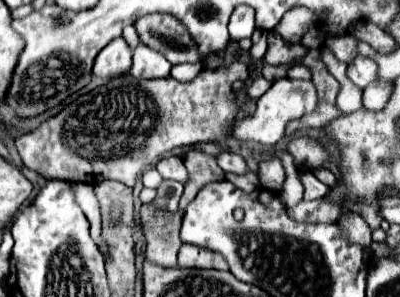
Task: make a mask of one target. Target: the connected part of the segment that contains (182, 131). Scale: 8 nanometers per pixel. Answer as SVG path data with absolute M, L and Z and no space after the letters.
M234 61L222 69L202 69L192 81L180 83L172 77L166 79L134 79L130 75L112 77L108 83L94 91L80 95L76 101L66 105L58 115L46 119L36 131L16 141L16 149L26 167L38 171L46 179L68 179L92 185L92 175L120 181L134 187L136 179L146 167L154 165L162 155L174 147L186 147L200 141L224 141L226 129L238 115L238 99L232 91L234 81L248 79L248 65Z

